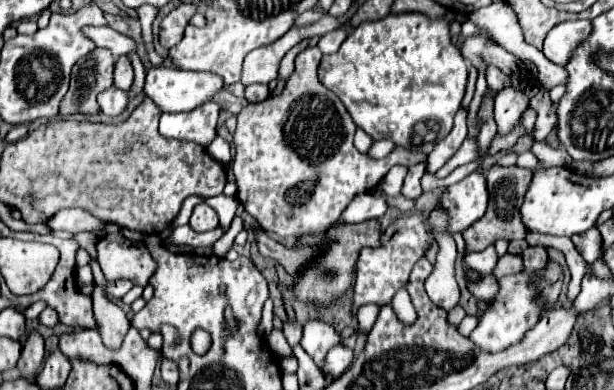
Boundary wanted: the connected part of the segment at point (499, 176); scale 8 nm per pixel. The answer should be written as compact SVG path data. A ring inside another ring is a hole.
M492 165L488 169L486 181L488 181L488 193L490 193L488 211L482 219L478 219L474 225L470 225L462 233L466 239L466 253L482 251L482 249L494 245L498 239L506 239L506 241L524 239L528 233L528 229L522 225L522 219L520 219L520 207L522 207L522 197L526 195L526 189L530 187L532 171L518 167L518 165L510 165L510 167Z

